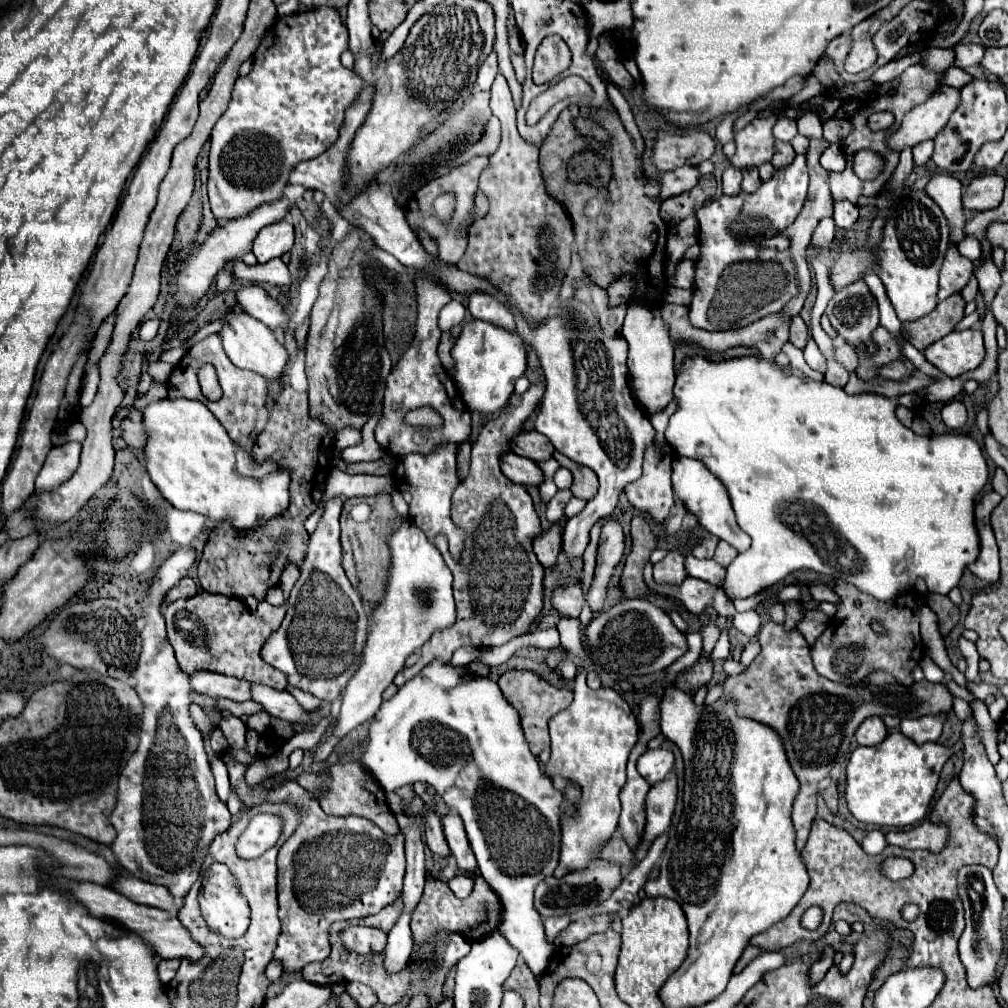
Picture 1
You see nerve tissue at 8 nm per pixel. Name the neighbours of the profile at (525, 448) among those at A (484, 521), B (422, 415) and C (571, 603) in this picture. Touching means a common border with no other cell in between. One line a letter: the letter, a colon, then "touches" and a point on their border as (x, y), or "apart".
A: touches (513, 440)
B: apart
C: apart

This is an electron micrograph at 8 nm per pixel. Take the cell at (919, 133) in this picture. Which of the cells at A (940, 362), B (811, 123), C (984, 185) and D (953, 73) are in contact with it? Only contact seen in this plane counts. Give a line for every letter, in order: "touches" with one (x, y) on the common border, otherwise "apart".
A: apart
B: apart
C: apart
D: touches (951, 85)

